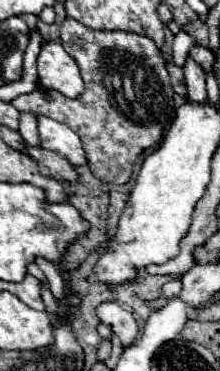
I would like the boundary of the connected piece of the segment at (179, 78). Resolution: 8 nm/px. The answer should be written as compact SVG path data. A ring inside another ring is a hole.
M166 64L166 68L170 72L170 82L172 82L174 92L184 96L186 94L186 86L184 86L184 72L182 72L182 68L176 66L176 64Z

